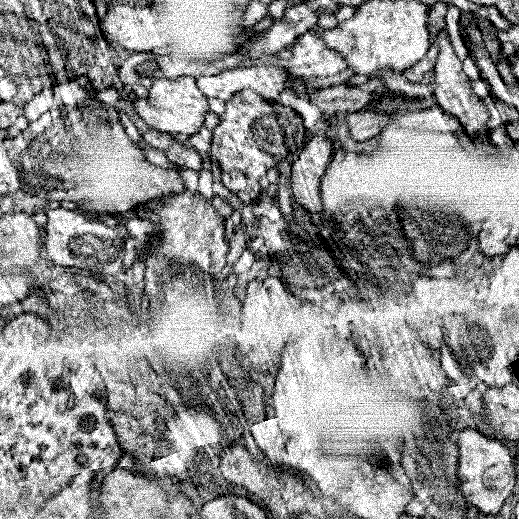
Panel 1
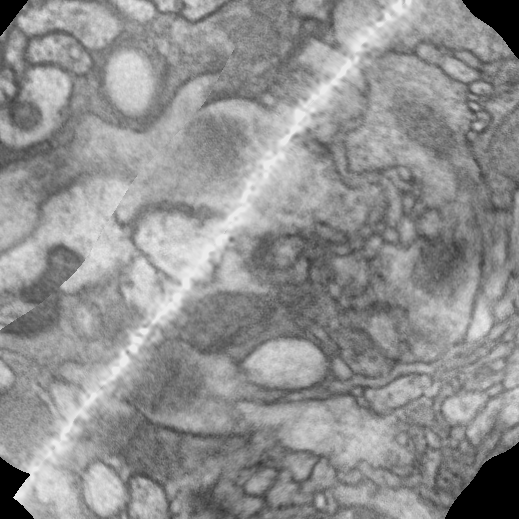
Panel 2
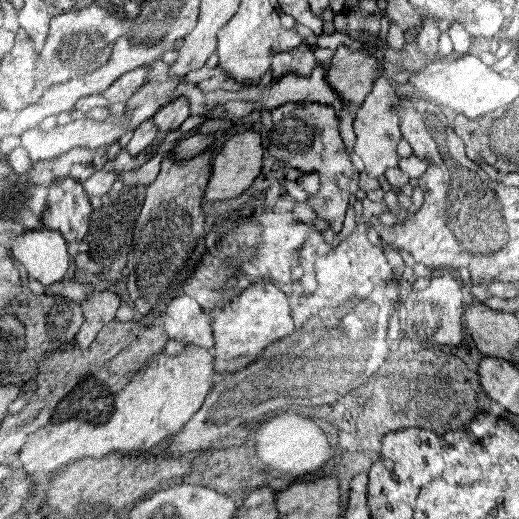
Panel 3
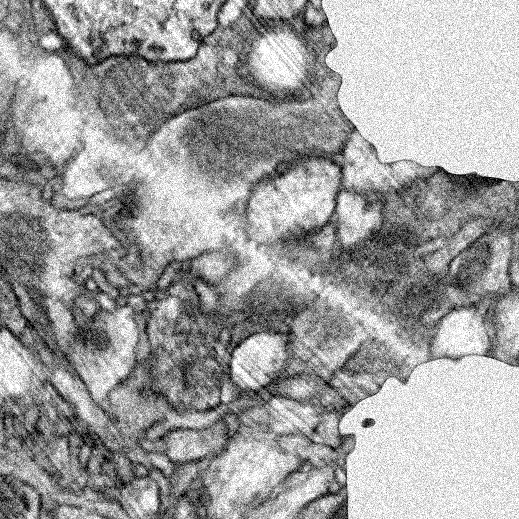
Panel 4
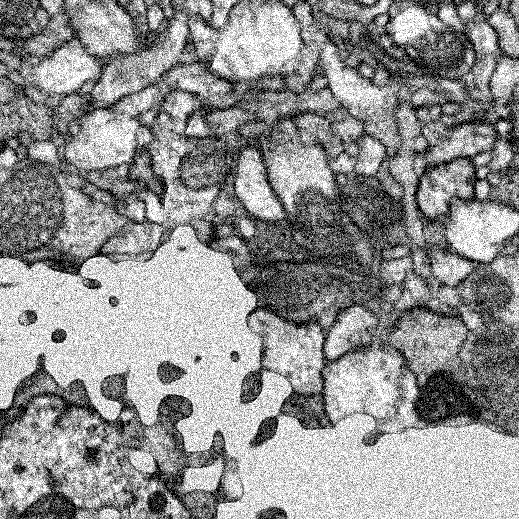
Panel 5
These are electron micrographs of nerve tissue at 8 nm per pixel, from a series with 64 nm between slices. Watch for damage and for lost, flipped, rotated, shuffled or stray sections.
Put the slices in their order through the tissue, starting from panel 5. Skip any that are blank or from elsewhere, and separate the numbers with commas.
5, 1, 3, 4, 2

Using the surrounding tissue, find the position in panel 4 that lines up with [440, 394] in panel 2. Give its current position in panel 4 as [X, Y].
[153, 469]

